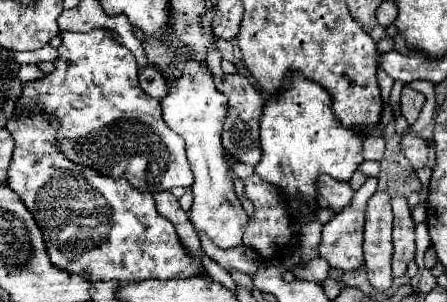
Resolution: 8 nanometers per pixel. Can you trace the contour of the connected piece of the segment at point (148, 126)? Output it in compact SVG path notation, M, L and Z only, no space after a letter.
M94 29L90 33L62 33L62 45L58 47L58 59L54 61L56 69L42 79L26 81L22 85L22 93L18 97L16 113L22 113L26 105L38 105L46 117L58 119L58 149L64 157L78 165L86 165L96 173L106 177L118 177L120 167L124 167L122 177L134 185L140 193L162 193L172 187L190 187L194 175L190 171L184 141L174 133L164 121L160 113L158 99L150 97L138 85L136 75L136 59L130 49L118 43L112 31Z

